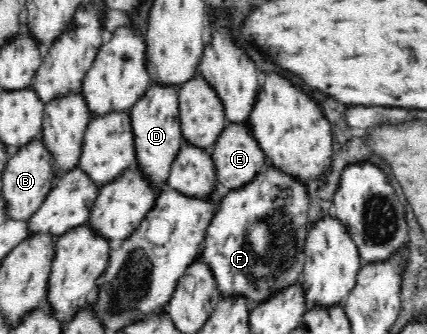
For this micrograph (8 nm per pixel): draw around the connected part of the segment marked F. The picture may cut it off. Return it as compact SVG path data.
M273 167L268 168L266 175L259 174L247 187L230 190L220 200L217 207L214 207L213 217L206 229L199 259L213 273L221 298L241 299L245 306L254 308L276 298L280 292L297 286L303 274L308 235L313 224L309 221L308 202L308 193L301 184L278 174Z

